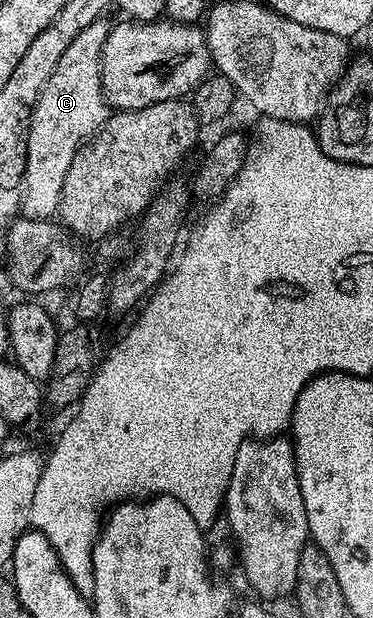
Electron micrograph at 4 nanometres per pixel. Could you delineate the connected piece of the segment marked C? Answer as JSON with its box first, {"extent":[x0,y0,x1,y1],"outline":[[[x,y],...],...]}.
{"extent":[21,18,111,220],"outline":[[[100,18],[89,22],[89,26],[85,26],[81,34],[73,38],[73,42],[69,42],[65,54],[61,54],[61,62],[57,62],[57,70],[53,70],[49,82],[45,82],[39,101],[35,104],[35,111],[31,114],[31,123],[25,137],[27,167],[23,170],[21,189],[21,212],[28,220],[50,220],[58,213],[61,186],[73,158],[79,153],[81,145],[90,140],[108,118],[109,105],[103,98],[101,86],[101,50],[111,29],[111,24],[105,21]]]}

